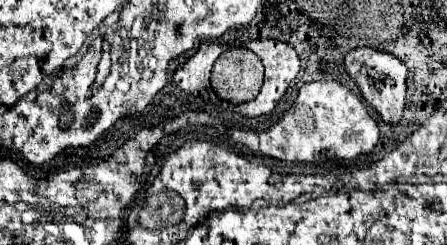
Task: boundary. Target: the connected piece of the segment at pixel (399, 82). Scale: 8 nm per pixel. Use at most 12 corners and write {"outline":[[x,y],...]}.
{"outline":[[358,47],[348,75],[378,115],[396,125],[406,107],[406,67]]}

